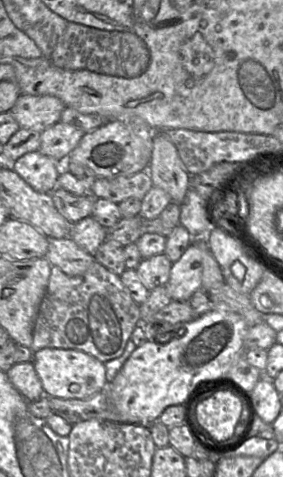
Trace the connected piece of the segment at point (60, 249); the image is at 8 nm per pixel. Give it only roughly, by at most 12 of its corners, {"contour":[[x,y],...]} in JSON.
{"contour":[[70,237],[48,239],[46,259],[68,276],[95,260]]}

